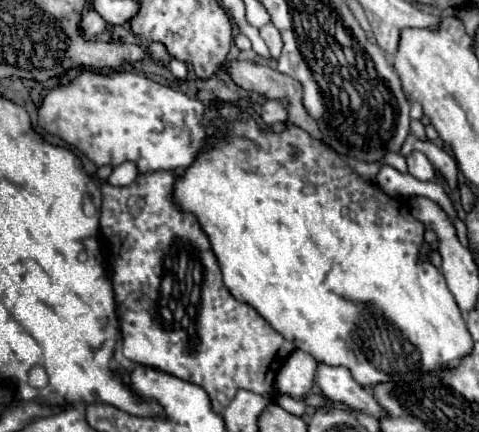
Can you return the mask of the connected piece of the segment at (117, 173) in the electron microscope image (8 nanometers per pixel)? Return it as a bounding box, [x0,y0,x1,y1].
[107,161,139,185]

